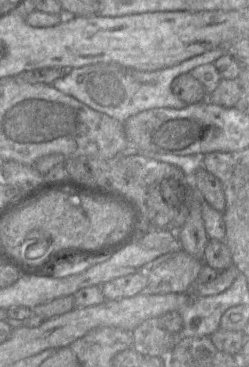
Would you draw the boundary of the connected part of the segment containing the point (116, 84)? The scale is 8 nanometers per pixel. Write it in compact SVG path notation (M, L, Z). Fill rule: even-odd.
M217 47L187 59L175 66L156 70L139 71L118 64L99 63L71 69L64 77L53 82L54 88L70 95L90 108L104 113L122 123L139 112L154 108L182 109L187 104L171 90L171 83L179 75L190 73L194 68L214 63L226 54L225 47Z

